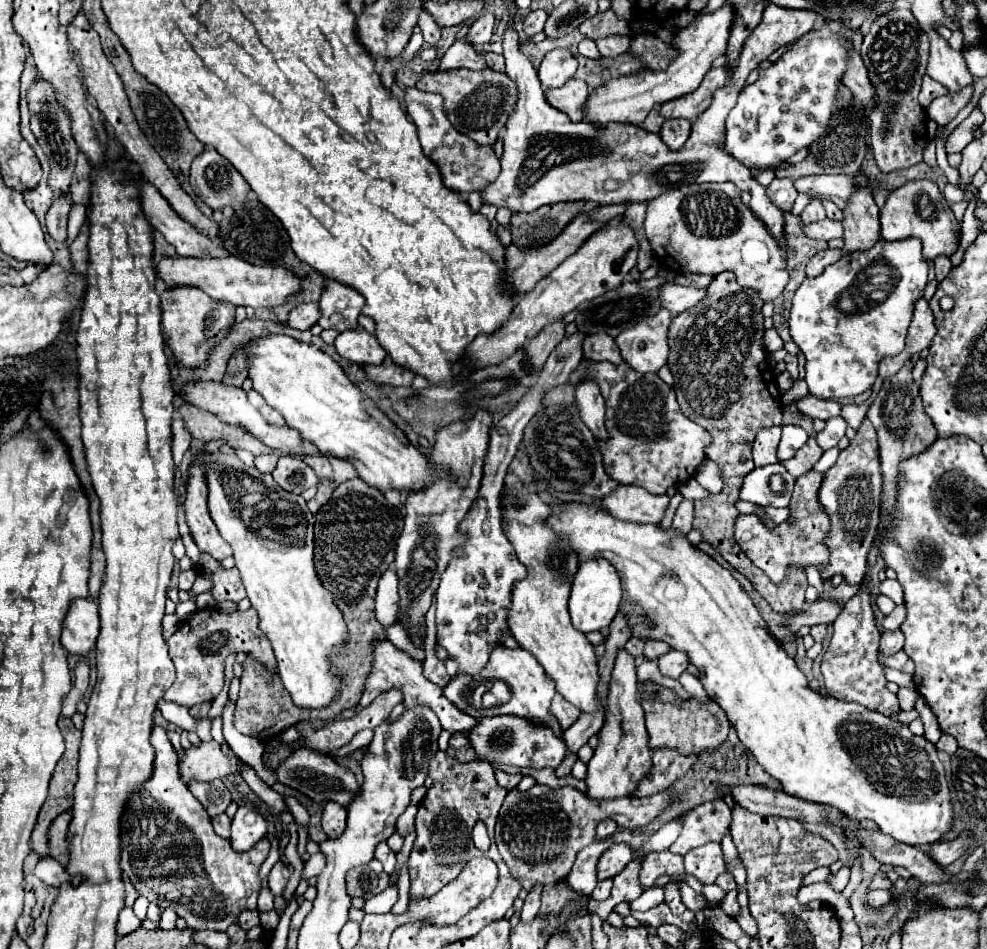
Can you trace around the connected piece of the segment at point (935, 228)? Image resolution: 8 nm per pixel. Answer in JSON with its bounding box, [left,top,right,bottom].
[880,180,960,260]

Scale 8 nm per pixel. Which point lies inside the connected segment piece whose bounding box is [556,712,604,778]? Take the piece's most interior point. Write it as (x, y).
(587, 725)

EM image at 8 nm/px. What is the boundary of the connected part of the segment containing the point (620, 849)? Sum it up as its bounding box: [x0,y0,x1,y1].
[598,842,636,880]

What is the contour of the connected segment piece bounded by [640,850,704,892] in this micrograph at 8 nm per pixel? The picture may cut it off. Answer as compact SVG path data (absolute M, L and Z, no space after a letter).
M670 850L650 852L644 858L644 864L642 864L642 870L640 870L642 888L644 890L652 888L660 876L668 876L670 880L684 878L684 882L690 884L692 890L696 890L696 892L702 892L702 888L704 888L702 882L698 882L692 874L686 874L686 870L684 870L684 856L672 854Z

